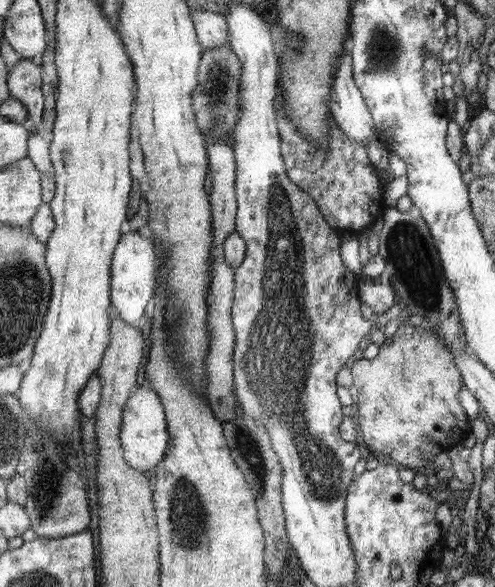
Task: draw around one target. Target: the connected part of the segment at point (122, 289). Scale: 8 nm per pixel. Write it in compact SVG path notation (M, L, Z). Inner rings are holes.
M137 231L124 234L114 251L111 263L111 306L116 316L122 318L131 327L137 326L137 320L145 314L145 304L153 298L158 283L159 260L155 254L155 244L149 238L139 236Z

